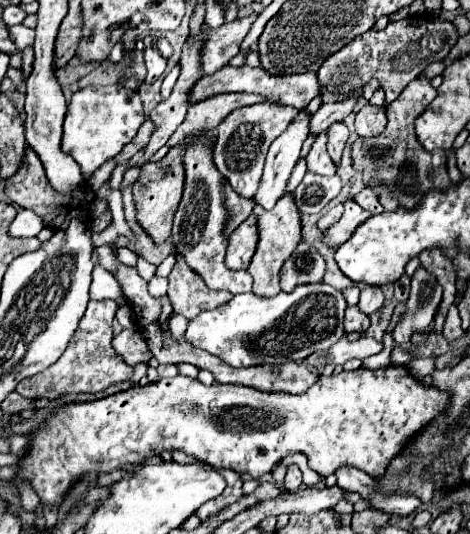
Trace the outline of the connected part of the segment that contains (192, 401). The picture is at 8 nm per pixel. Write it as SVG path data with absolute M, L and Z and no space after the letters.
M388 365L376 371L360 367L356 371L342 371L340 375L318 377L318 381L300 395L290 395L284 391L266 393L242 385L226 387L222 383L206 387L196 379L176 375L172 379L148 383L146 387L136 385L124 393L116 393L100 401L64 405L58 415L50 417L38 433L28 435L30 455L18 463L18 477L32 481L32 487L42 503L54 505L64 501L66 491L86 471L110 473L120 465L144 463L148 457L160 455L162 451L172 453L172 449L182 449L206 465L248 473L254 479L274 471L274 467L286 455L294 453L304 453L310 469L322 477L334 475L340 467L350 465L374 479L380 479L388 463L404 449L404 445L410 443L414 435L422 433L432 419L446 411L448 399L450 395L446 391L428 387L412 377L406 365Z

